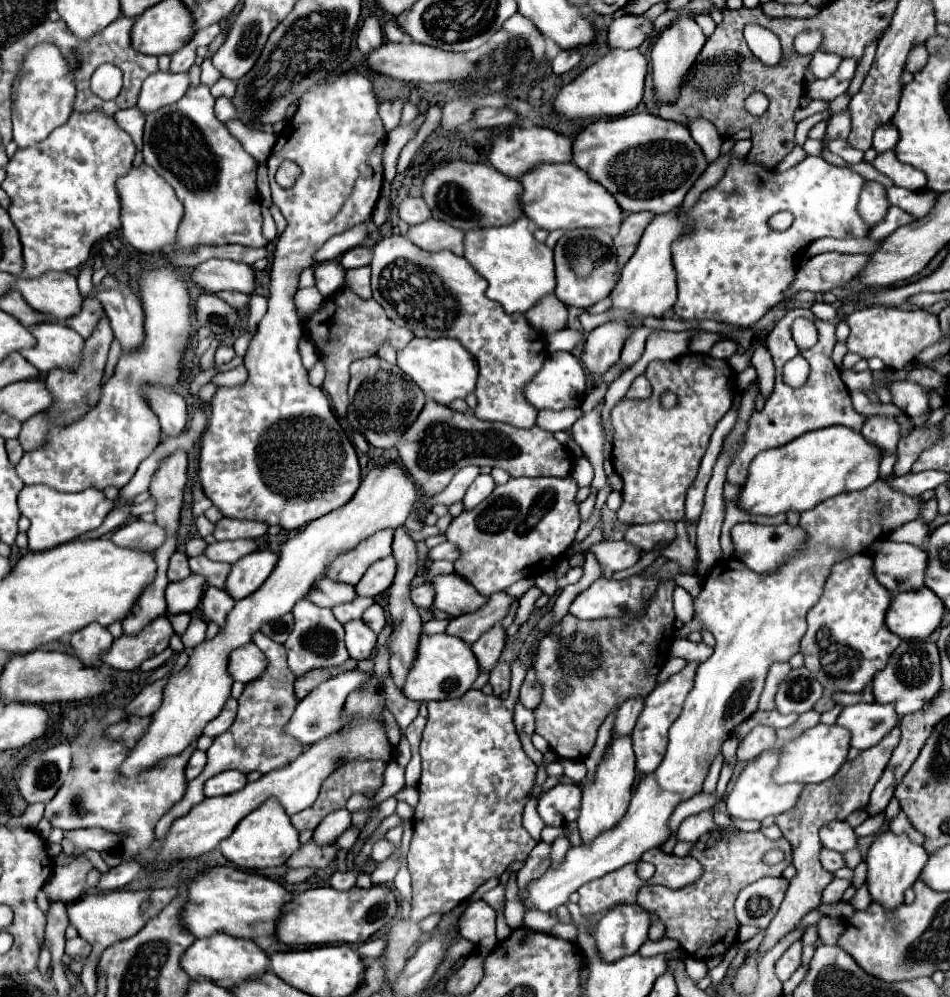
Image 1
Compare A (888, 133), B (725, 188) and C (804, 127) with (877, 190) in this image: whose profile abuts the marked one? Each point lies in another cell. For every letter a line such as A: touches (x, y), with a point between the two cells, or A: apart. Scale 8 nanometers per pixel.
A: apart
B: touches (858, 207)
C: apart

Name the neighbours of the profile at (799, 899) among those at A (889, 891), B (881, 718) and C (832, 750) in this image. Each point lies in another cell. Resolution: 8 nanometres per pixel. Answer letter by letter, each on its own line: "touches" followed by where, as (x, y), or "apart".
A: apart
B: touches (880, 739)
C: touches (826, 779)

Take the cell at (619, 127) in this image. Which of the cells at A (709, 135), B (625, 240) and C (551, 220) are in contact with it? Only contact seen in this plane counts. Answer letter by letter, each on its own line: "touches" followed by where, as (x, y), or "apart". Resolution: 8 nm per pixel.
A: touches (697, 143)
B: touches (642, 211)
C: touches (601, 185)

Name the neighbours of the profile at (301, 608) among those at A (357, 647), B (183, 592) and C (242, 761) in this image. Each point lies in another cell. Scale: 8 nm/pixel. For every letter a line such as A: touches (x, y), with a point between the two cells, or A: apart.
A: touches (344, 641)
B: apart
C: touches (287, 662)

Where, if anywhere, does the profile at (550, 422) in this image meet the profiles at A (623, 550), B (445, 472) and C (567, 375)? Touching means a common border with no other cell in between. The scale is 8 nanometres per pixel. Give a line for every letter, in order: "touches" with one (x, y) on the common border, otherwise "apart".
A: apart
B: touches (544, 429)
C: touches (559, 410)

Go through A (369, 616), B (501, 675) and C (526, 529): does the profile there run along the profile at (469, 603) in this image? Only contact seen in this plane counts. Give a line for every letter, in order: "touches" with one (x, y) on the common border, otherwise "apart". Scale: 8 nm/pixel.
A: apart
B: apart
C: touches (471, 584)

